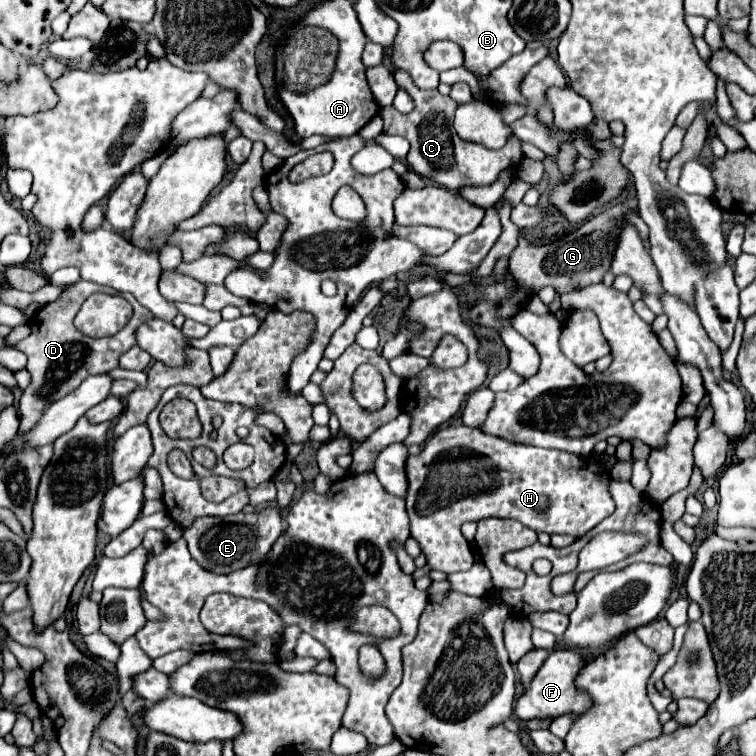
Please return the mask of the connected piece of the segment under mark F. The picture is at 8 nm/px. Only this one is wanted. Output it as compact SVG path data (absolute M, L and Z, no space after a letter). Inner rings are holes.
M571 650L551 652L549 658L543 662L543 666L537 670L531 684L521 694L521 698L515 702L515 710L513 710L515 716L519 720L531 720L531 718L543 718L543 716L557 718L567 712L583 712L583 708L591 706L591 700L587 700L581 692L573 690L575 672L579 670L579 666L583 666L583 658L579 654L575 654Z

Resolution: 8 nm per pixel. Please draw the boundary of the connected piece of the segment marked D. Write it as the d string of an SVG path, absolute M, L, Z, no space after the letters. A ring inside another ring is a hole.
M79 280L77 284L63 290L55 302L46 304L37 310L36 314L27 320L31 334L13 346L17 350L25 352L27 372L31 374L31 384L23 392L21 402L19 402L19 416L21 416L21 430L19 432L27 432L27 428L35 426L35 420L39 420L43 410L47 410L47 404L53 404L55 400L67 396L67 392L75 390L87 376L103 374L103 372L117 368L119 356L125 354L131 346L135 346L135 336L133 336L135 328L143 320L149 320L149 318L153 318L151 312L147 312L147 308L139 306L137 300L130 293L120 293L113 288L103 288L103 286L87 282L87 280ZM96 292L118 294L133 306L131 320L125 324L121 331L116 335L109 336L109 338L89 338L89 336L83 336L81 332L77 332L73 326L73 318L79 312L85 298Z

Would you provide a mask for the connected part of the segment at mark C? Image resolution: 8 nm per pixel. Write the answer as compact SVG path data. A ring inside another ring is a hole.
M395 70L393 78L397 86L403 86L413 96L415 108L407 116L399 114L395 108L385 108L381 112L383 134L397 134L409 140L411 150L407 154L407 164L419 176L429 178L449 190L459 190L461 186L487 186L493 184L509 164L525 158L521 150L521 140L517 136L509 136L507 144L501 150L487 150L479 144L461 140L451 124L453 114L457 110L457 102L451 96L441 96L439 90L417 88L411 76L403 70Z

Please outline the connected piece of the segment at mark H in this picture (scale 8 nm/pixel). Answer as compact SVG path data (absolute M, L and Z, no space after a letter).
M465 424L439 428L431 438L427 438L417 456L407 458L405 474L405 502L411 520L411 538L419 542L421 552L427 558L427 566L443 574L469 570L473 566L473 550L469 542L461 537L461 524L467 520L499 516L519 520L535 532L571 534L573 538L581 538L613 512L613 500L609 494L611 476L601 460L489 438L489 434Z

